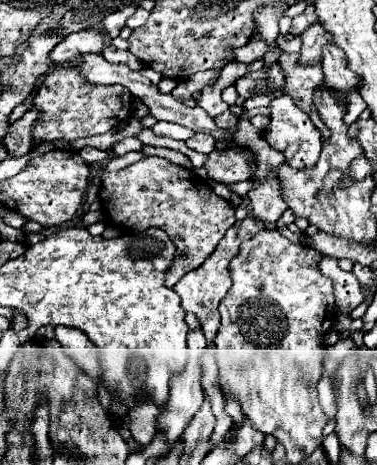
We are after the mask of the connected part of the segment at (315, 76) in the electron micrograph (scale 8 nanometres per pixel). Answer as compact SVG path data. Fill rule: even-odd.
M282 54L278 58L282 70L286 72L286 94L292 96L294 104L302 108L306 114L310 114L312 124L320 130L322 138L328 140L330 130L322 124L322 118L318 116L316 104L314 104L314 92L322 88L322 68L320 64L316 68L300 68L298 54Z

